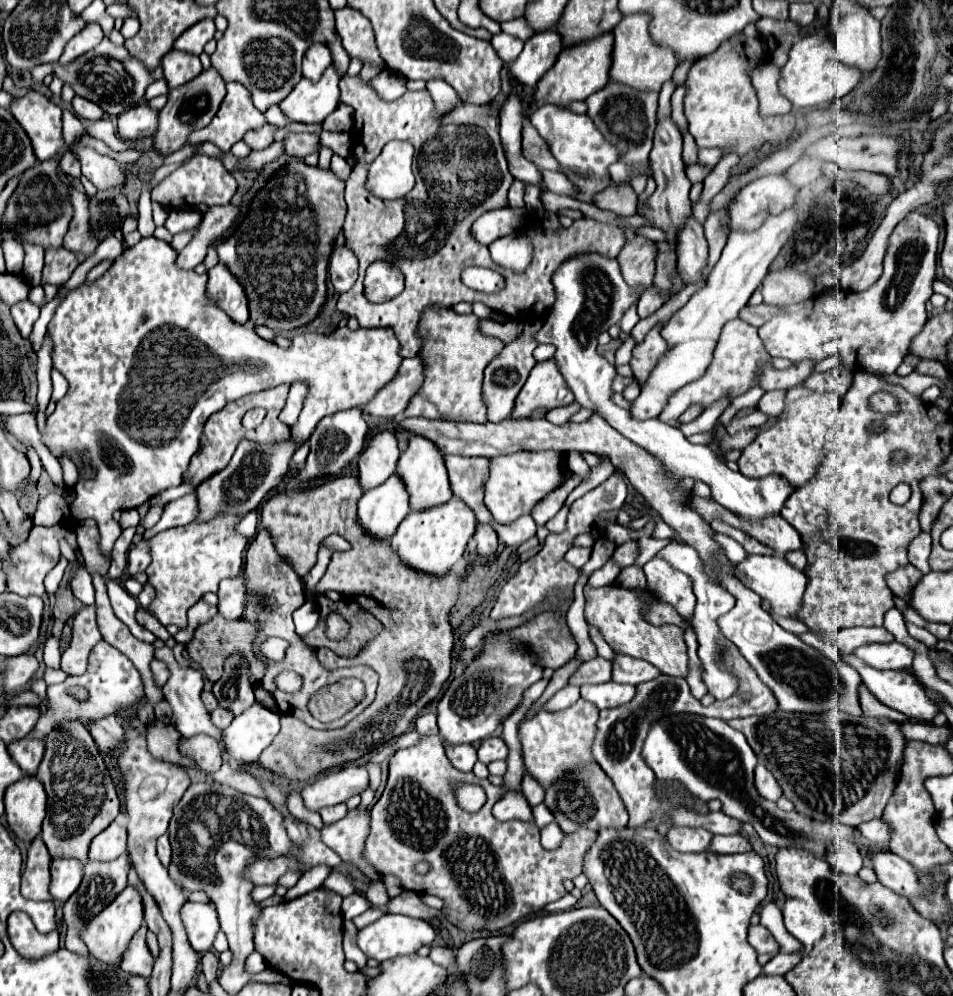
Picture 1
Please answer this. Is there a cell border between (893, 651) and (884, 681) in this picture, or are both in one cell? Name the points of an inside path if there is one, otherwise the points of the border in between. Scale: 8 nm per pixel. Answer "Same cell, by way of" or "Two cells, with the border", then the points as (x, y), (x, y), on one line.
Two cells, with the border (853, 654), (854, 656), (857, 656), (860, 660), (863, 660), (868, 666), (871, 666), (872, 668), (877, 668), (881, 671), (907, 669)

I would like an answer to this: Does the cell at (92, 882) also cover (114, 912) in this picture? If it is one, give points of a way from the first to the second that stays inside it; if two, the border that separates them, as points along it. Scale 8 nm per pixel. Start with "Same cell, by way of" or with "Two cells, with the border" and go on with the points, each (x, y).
Two cells, with the border (89, 955), (88, 947), (80, 938), (79, 931), (96, 914), (99, 914), (108, 906), (114, 898), (117, 898), (118, 894), (126, 888), (127, 883)

